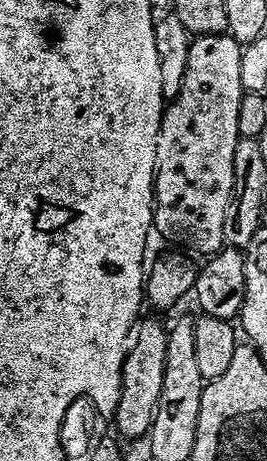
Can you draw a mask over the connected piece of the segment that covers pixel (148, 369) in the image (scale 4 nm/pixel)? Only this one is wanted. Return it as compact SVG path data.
M142 319L137 322L136 336L126 354L126 365L122 368L122 394L118 400L116 414L119 429L130 437L129 439L145 438L150 432L150 424L154 421L154 413L158 410L166 366L167 332L167 326L162 326L158 321Z

